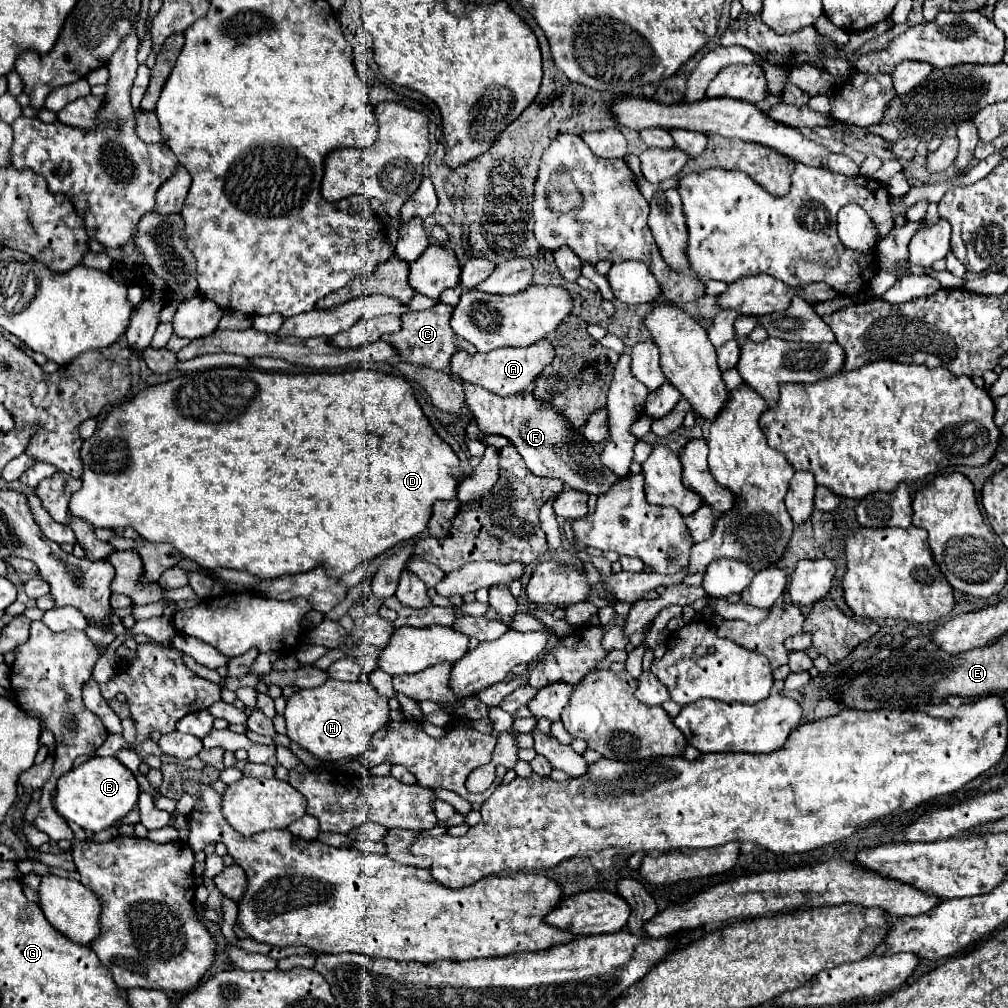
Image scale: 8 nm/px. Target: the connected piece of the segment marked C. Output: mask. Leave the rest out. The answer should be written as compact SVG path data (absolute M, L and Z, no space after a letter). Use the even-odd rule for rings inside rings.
M438 303L426 311L410 311L402 315L402 329L398 333L392 333L388 337L384 337L384 341L388 341L392 347L396 347L396 351L400 353L400 357L408 363L418 363L418 365L426 365L432 367L436 371L444 371L450 365L450 357L464 349L474 353L476 349L470 347L468 341L460 339L452 327L450 327L450 317L452 317L454 307L446 305L446 303Z

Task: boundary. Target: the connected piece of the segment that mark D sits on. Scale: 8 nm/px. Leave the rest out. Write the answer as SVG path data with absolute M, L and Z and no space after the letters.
M218 367L218 369L206 369L206 371L196 371L196 373L186 373L182 377L176 377L176 379L170 379L166 383L158 383L158 385L152 385L144 391L140 391L138 395L134 395L132 399L128 399L126 403L122 405L116 405L112 407L112 411L108 413L108 417L100 423L98 431L86 439L80 447L80 459L82 459L82 487L70 497L70 513L74 517L80 517L84 519L86 523L90 523L92 527L104 527L104 529L114 529L114 531L122 531L124 527L132 527L142 539L146 541L152 541L152 543L172 543L184 557L196 561L200 567L206 567L206 569L218 569L218 567L226 567L226 569L238 569L238 571L246 571L246 573L252 573L252 575L258 575L262 579L274 579L274 577L280 577L280 575L294 575L294 573L304 573L308 569L316 569L320 565L324 565L324 569L328 569L328 575L332 577L342 577L350 571L354 571L360 563L384 553L386 549L392 549L394 545L398 545L400 541L406 541L410 537L416 537L420 535L426 527L428 527L428 519L432 515L432 505L434 501L438 499L452 499L456 497L456 477L462 475L460 471L460 461L456 457L456 453L450 449L450 445L446 441L442 441L430 421L426 419L426 415L422 413L418 401L414 399L414 391L410 387L410 383L404 379L404 377L394 377L394 375L384 375L384 373L376 373L376 371L370 371L370 369L354 369L354 371L348 371L348 373L298 373L298 375L292 375L292 373L264 373L264 371L248 371L248 369L238 369L238 367Z

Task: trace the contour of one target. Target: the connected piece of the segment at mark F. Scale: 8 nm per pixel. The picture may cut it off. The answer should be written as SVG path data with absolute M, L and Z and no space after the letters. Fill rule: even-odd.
M462 383L462 387L466 393L466 407L478 423L478 429L486 435L504 435L534 475L560 479L566 483L566 487L584 491L588 495L600 495L618 481L608 467L600 465L600 457L592 449L590 441L586 441L580 431L572 429L562 413L558 413L554 407L542 405L532 391L512 397L496 397L494 393L472 383Z

